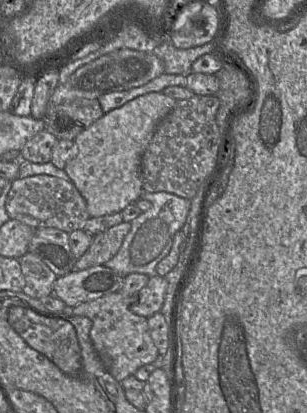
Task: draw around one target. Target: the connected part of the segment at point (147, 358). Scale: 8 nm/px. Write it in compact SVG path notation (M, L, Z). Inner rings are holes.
M120 291L95 300L82 302L71 309L71 314L91 320L90 339L105 369L118 381L134 373L142 366L160 361L159 351L149 333L148 318L129 309L129 297Z

